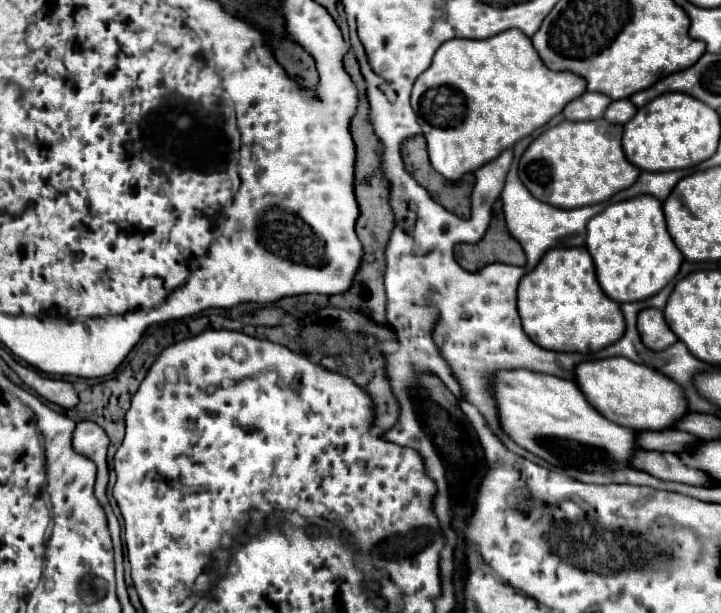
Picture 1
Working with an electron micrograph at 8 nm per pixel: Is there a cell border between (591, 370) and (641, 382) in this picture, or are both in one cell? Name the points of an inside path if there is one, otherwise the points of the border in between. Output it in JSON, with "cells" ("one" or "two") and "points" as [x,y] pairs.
{"cells":"one","points":[[616,381]]}

